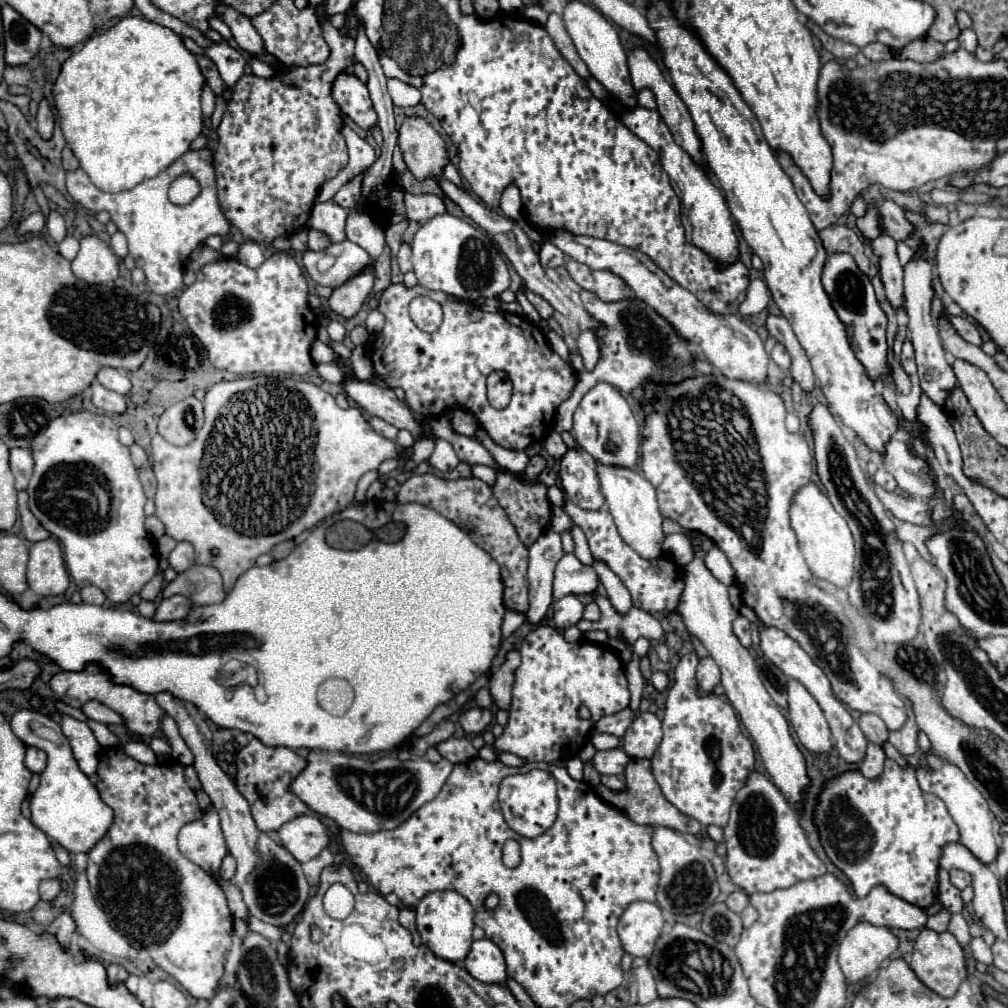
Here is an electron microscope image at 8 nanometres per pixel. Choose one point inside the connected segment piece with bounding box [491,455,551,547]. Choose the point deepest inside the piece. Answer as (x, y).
(525, 499)

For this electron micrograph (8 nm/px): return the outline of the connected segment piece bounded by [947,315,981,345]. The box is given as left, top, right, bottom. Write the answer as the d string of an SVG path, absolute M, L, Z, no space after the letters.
M947 315L947 319L953 325L953 329L959 333L959 337L963 337L967 343L981 345L981 335L973 323L969 323L965 317L953 317L953 315Z

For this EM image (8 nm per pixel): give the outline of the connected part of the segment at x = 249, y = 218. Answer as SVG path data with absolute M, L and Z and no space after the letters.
M321 13L321 25L327 25L327 45L331 57L321 65L285 69L275 63L275 77L261 79L257 75L243 75L235 87L231 87L231 99L227 111L217 129L219 143L213 147L213 167L217 175L219 205L229 219L247 239L257 243L271 243L275 237L291 235L307 225L313 201L319 195L319 187L333 179L347 165L347 147L341 135L343 117L339 105L331 97L333 81L347 65L353 63L355 41L343 37L335 29L325 13Z

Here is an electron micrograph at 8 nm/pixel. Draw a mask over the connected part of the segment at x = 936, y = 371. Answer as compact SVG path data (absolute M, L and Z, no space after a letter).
M917 253L917 257L905 265L905 309L909 315L909 331L911 331L911 343L915 347L921 391L935 405L943 407L945 397L949 397L949 393L955 389L957 379L953 375L951 365L945 361L945 351L943 351L943 343L939 337L939 329L931 321L931 299L933 299L931 279L933 279L933 259L925 259L923 253Z

